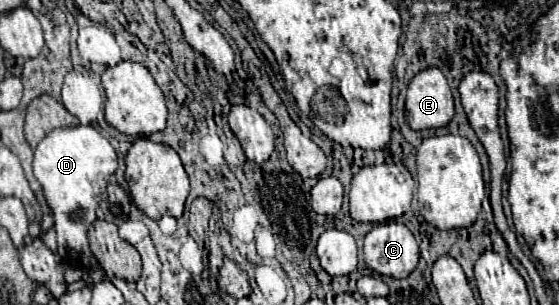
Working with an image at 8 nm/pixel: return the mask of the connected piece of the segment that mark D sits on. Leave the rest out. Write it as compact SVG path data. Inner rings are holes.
M92 125L60 127L50 131L38 143L34 149L32 167L54 215L54 227L42 237L42 241L62 259L64 265L74 265L80 269L96 267L98 261L88 247L86 231L96 219L96 209L102 193L106 191L108 179L118 167L114 147Z

